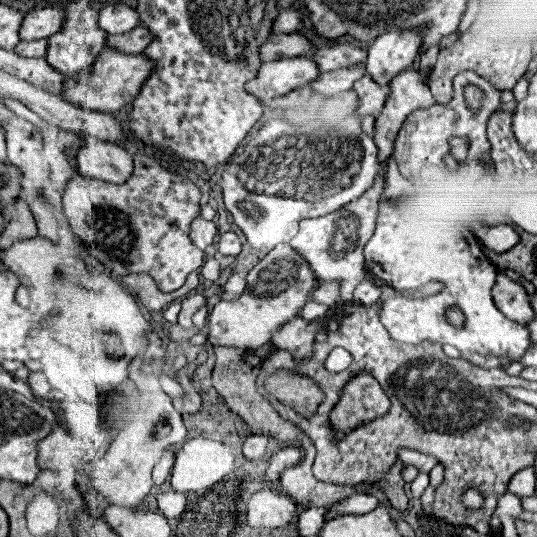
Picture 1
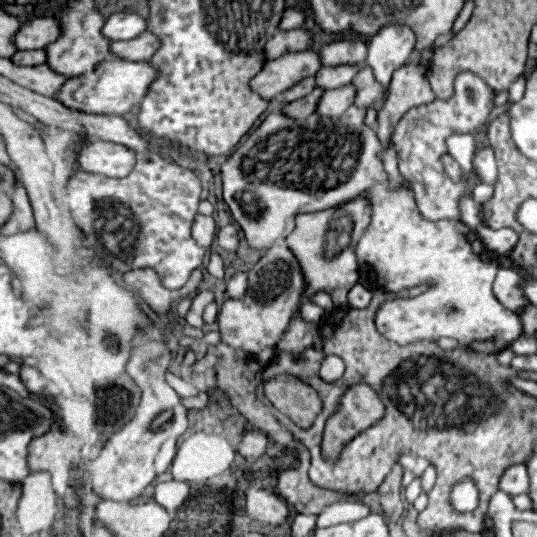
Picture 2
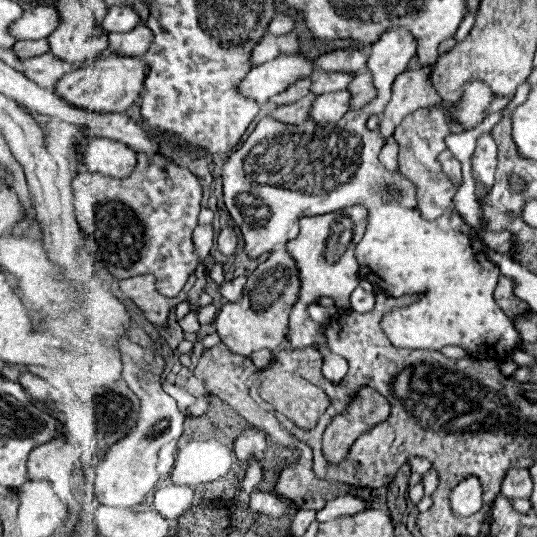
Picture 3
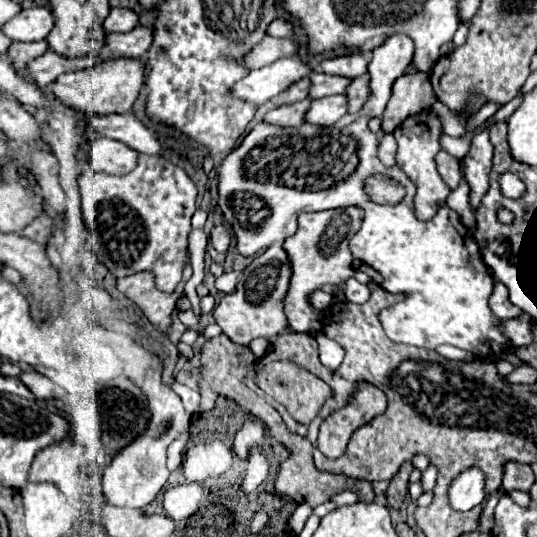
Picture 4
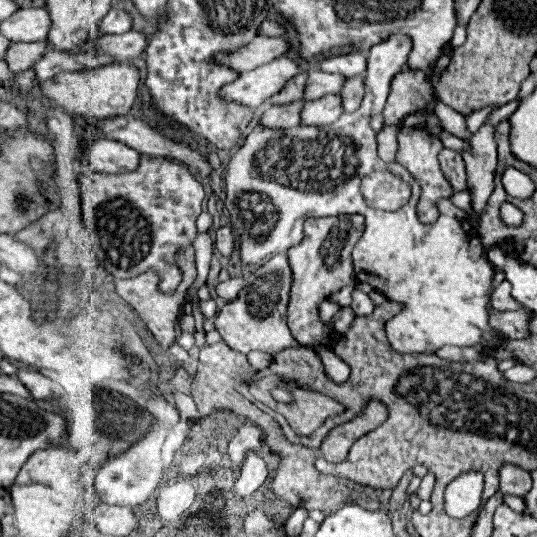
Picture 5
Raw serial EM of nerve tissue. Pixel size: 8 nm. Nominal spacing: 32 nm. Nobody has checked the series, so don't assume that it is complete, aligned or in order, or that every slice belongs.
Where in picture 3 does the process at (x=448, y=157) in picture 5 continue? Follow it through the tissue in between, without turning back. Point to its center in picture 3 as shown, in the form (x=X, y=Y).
(x=452, y=168)

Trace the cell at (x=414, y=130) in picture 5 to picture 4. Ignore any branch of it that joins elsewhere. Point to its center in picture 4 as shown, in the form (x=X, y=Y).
(x=419, y=137)

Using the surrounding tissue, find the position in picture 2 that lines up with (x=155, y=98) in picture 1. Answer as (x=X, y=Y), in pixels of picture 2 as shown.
(x=163, y=98)

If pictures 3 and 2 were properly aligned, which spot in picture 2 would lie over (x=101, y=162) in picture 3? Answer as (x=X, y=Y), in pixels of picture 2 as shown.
(x=100, y=162)

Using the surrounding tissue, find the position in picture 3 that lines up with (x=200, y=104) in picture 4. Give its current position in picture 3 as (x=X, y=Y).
(x=199, y=104)

